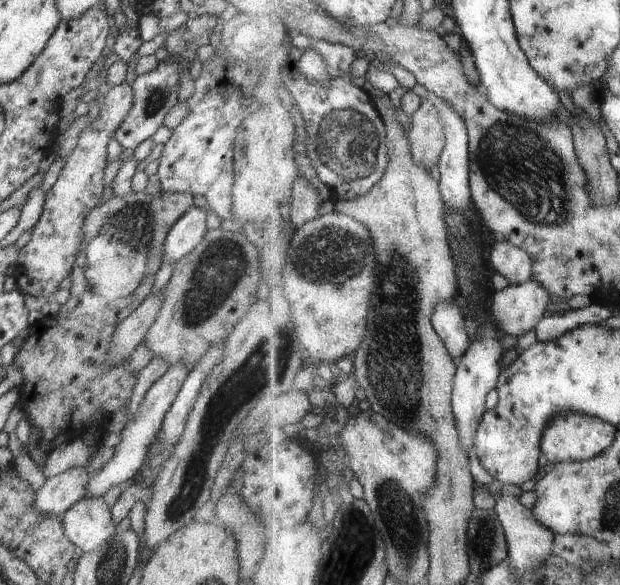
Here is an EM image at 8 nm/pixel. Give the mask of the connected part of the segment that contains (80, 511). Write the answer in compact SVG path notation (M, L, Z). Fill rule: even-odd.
M102 496L84 497L60 516L66 538L83 553L94 552L116 534L110 509Z

